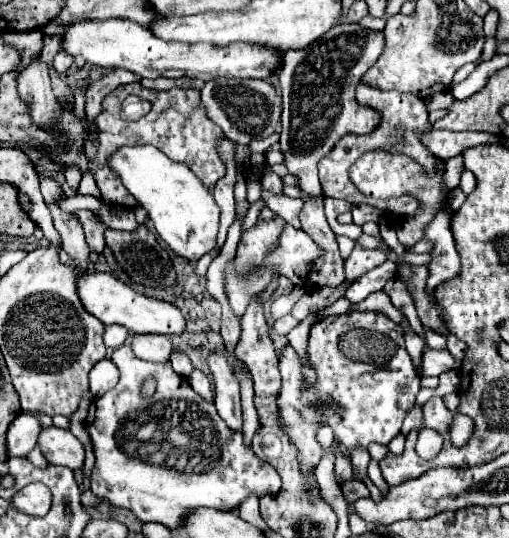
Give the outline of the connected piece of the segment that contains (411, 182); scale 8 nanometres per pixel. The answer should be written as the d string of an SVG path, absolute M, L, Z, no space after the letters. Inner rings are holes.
M383 149L363 153L357 159L357 163L353 163L351 169L349 169L351 181L357 185L357 189L363 195L369 195L369 197L397 197L397 195L409 193L419 201L417 213L413 217L409 217L407 221L403 221L397 229L397 239L405 247L405 251L411 249L417 241L423 239L425 227L431 223L437 209L441 209L441 203L445 203L449 199L449 195L445 195L443 175L445 175L445 159L437 159L435 175L429 175L411 157L401 153L389 153L389 151L383 151Z

